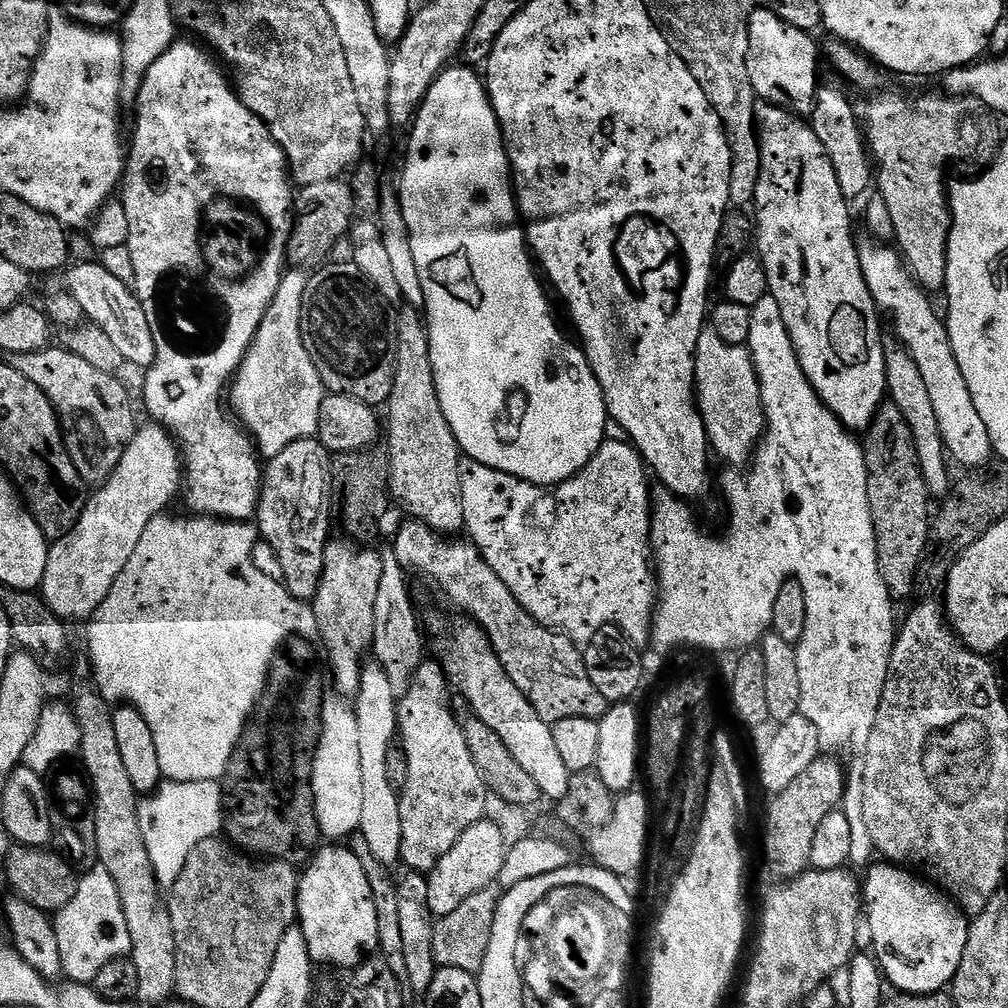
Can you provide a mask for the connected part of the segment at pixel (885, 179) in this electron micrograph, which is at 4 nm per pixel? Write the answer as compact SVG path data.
M888 91L873 95L869 99L873 100L865 106L864 112L862 108L867 151L876 164L880 163L880 170L878 166L874 180L877 185L880 183L878 194L886 202L886 210L890 210L890 222L894 222L894 244L908 271L920 287L932 294L936 291L939 293L946 282L948 231L952 225L942 163L949 161L949 156L959 158L965 155L973 165L991 165L1002 143L1000 128L996 125L997 117L992 109L987 108L981 100L972 99L971 96L939 94L940 96L920 96L917 100L904 100L902 93Z

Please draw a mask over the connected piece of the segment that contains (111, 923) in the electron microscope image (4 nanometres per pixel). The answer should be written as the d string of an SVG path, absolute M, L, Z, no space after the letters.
M93 868L93 872L79 877L74 898L70 898L70 902L66 902L66 906L54 916L64 976L74 984L91 985L106 962L127 957L132 950L130 930L126 930L126 914L122 914L122 902L114 878L110 878L104 868Z

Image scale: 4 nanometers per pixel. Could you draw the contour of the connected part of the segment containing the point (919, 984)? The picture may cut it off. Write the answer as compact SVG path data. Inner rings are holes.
M887 862L873 863L867 869L868 877L862 880L862 904L866 909L866 928L868 924L868 932L872 935L872 948L877 964L880 965L880 971L884 974L884 979L889 985L896 987L895 991L900 994L911 994L913 996L927 996L931 993L947 989L951 985L952 980L956 976L958 970L958 962L962 962L962 950L966 950L966 938L968 937L969 917L965 916L963 911L945 893L939 888L933 886L927 879L921 878L917 873L899 867Z

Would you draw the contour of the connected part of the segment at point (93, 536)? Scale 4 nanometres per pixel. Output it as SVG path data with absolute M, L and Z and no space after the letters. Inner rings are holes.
M149 423L149 428L141 427L130 442L126 454L122 454L122 462L114 470L114 474L97 487L96 492L87 497L82 518L62 539L49 547L46 558L46 574L42 585L42 599L45 606L65 622L71 620L87 621L102 606L106 594L110 594L110 586L114 586L114 578L122 574L126 562L130 562L130 554L134 554L134 546L138 546L138 538L142 538L142 530L150 526L154 517L161 515L164 508L176 495L181 495L186 473L182 463L182 453L167 428L159 424Z

